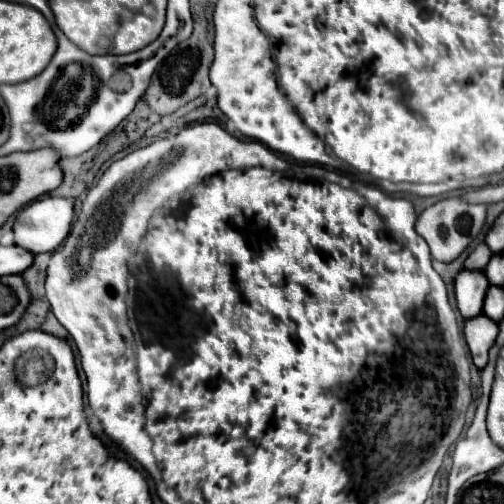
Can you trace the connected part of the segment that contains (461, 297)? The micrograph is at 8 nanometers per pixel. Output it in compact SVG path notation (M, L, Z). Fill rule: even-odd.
M464 269L458 273L454 297L464 319L474 319L482 315L482 303L484 303L486 291L488 291L488 281L482 271L470 273Z

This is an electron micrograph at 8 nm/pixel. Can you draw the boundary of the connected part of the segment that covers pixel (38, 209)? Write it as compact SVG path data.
M44 197L38 199L24 209L18 211L16 223L14 223L14 245L26 249L28 253L46 253L46 251L56 251L62 241L66 239L72 223L72 201L60 199L60 197Z

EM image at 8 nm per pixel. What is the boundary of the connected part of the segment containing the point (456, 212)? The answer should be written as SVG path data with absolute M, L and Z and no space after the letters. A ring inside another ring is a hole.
M450 197L420 213L416 221L416 233L424 237L436 261L448 263L454 261L470 245L470 241L480 233L484 221L486 221L486 205L470 205L464 203L460 197Z

